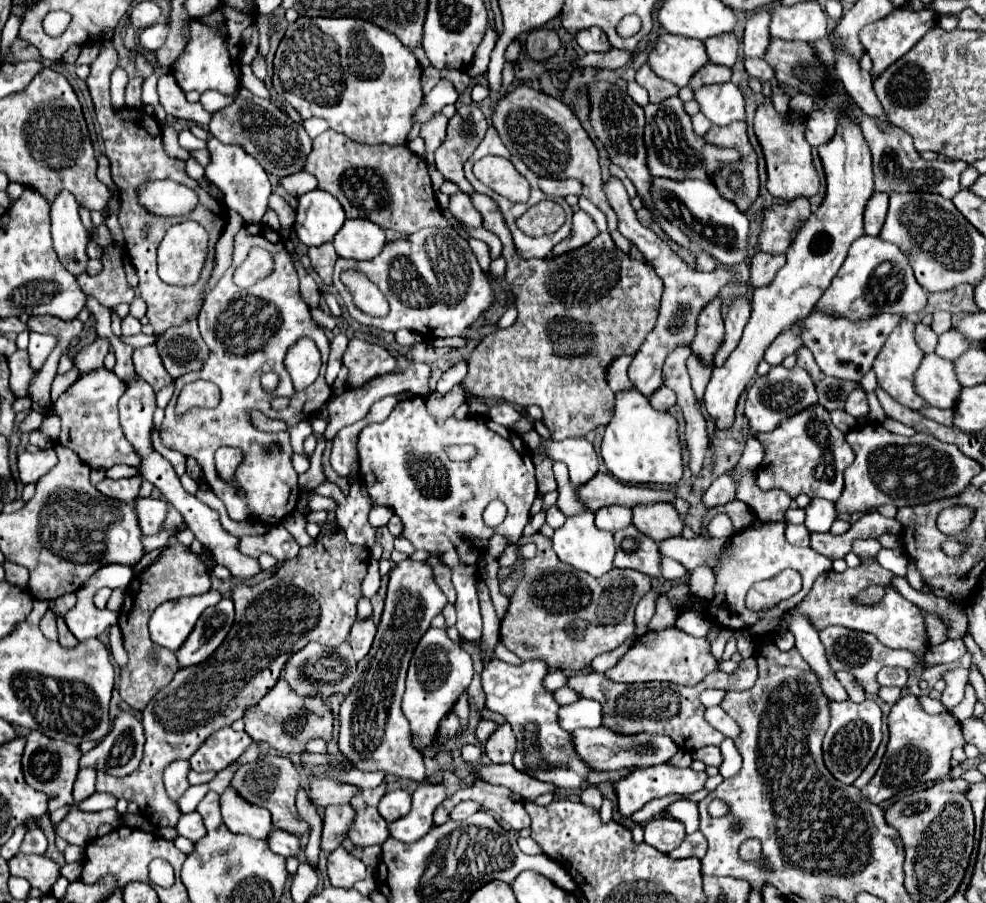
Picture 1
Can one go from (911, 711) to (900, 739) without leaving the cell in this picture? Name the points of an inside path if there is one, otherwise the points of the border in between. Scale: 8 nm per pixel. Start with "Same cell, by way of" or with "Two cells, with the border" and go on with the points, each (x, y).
Same cell, by way of (907, 730)

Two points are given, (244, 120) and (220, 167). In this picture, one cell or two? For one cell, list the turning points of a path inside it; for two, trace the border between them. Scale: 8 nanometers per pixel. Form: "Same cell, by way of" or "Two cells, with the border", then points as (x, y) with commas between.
Two cells, with the border (217, 138), (218, 141), (225, 144), (241, 146), (247, 154), (258, 160), (258, 163), (261, 164), (268, 175)

